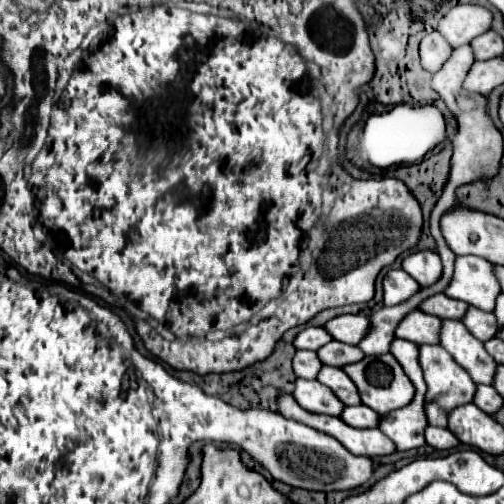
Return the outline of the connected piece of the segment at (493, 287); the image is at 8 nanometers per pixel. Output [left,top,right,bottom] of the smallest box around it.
[445,255,501,311]

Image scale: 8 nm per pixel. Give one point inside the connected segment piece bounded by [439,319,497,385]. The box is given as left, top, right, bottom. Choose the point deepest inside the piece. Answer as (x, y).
(470, 353)

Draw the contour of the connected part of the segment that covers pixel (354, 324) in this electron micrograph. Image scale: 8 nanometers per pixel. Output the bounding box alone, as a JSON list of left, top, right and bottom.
[325,315,371,345]

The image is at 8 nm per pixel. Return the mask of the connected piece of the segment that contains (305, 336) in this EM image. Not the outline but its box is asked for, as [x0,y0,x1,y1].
[295,327,333,351]

